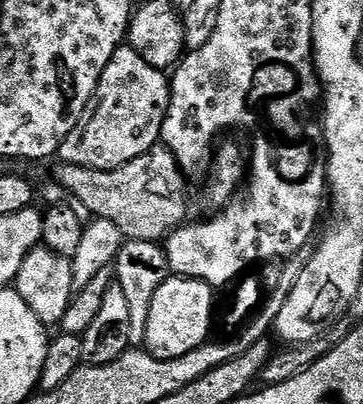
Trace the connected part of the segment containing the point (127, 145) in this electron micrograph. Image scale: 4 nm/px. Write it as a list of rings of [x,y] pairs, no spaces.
[[[121,46],[110,58],[86,110],[78,117],[72,133],[62,142],[58,153],[59,159],[66,164],[86,166],[106,170],[117,168],[161,143],[162,122],[168,113],[168,103],[172,97],[170,80],[161,69],[150,66],[142,54],[135,52],[131,46]]]

